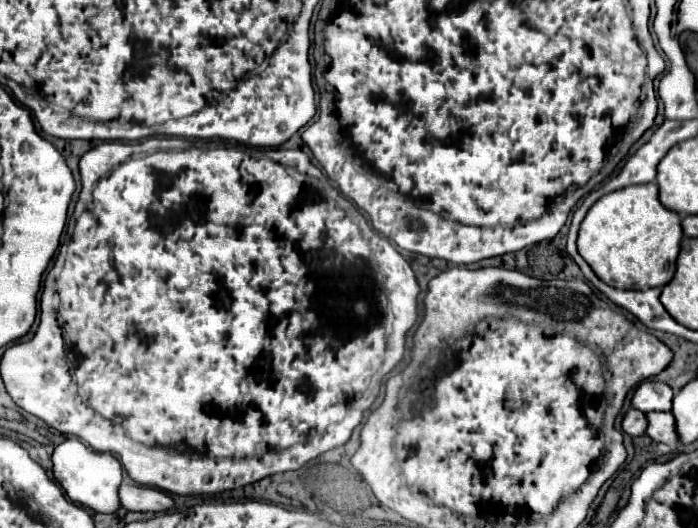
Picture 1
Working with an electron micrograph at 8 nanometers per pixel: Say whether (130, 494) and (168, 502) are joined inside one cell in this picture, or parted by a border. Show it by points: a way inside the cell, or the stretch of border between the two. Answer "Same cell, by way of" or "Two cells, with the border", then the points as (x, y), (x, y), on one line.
Same cell, by way of (149, 498)

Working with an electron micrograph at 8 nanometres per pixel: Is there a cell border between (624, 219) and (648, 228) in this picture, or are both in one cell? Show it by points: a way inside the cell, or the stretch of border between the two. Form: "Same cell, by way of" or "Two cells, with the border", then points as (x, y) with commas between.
Same cell, by way of (641, 214)

